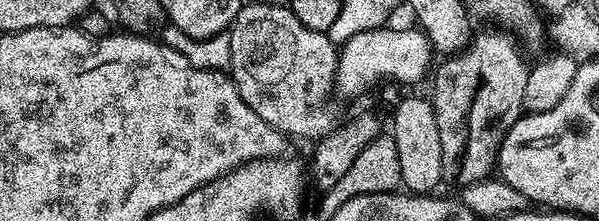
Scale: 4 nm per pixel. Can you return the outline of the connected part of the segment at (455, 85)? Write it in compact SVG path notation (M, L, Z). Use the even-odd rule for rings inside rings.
M493 31L479 36L477 33L469 47L443 59L446 61L438 73L437 68L433 73L432 103L436 130L440 130L440 150L444 153L442 178L447 185L458 184L459 189L487 179L495 171L498 151L508 130L524 115L524 86L530 68L514 49L515 41ZM474 104L482 104L482 109L477 112Z

